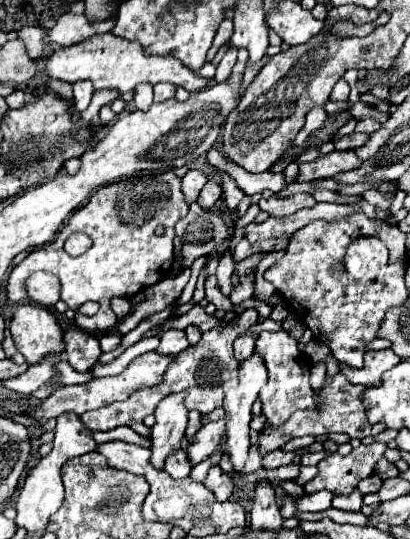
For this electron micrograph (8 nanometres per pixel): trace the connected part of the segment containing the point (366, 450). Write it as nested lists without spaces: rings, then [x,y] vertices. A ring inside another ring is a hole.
[[[371,441],[369,445],[359,445],[349,455],[331,453],[319,461],[319,473],[305,483],[305,493],[317,493],[321,489],[331,491],[333,495],[349,495],[357,483],[373,475],[375,463],[383,457],[387,443]]]

